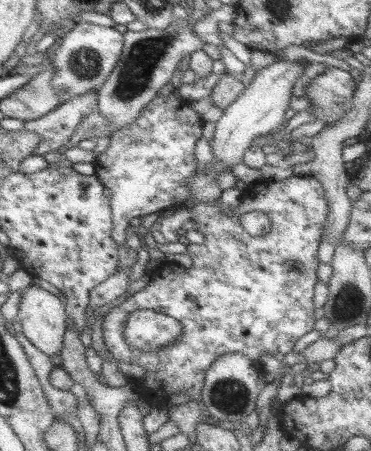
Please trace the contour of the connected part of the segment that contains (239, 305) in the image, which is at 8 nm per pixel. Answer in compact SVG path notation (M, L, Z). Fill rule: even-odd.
M291 176L283 181L263 180L246 184L242 190L240 207L234 211L223 212L218 201L198 203L193 210L192 221L197 223L197 231L205 236L203 244L188 244L191 267L180 267L178 263L171 267L163 266L155 277L140 291L135 292L121 305L111 309L103 318L103 339L111 361L139 365L147 371L142 378L135 381L137 391L142 395L146 391L159 393L171 398L176 393L187 393L193 401L201 399L202 387L206 371L221 354L242 353L249 359L259 362L263 352L287 355L293 351L293 345L299 337L313 330L315 306L313 303L313 287L317 285L317 249L322 241L322 233L326 222L327 205L325 205L324 189L317 179ZM259 211L271 220L267 233L251 235L241 225L243 213ZM147 309L165 313L180 321L181 333L177 339L161 349L144 352L133 347L124 338L126 319L129 314Z

